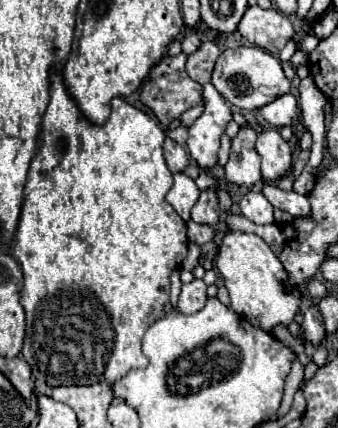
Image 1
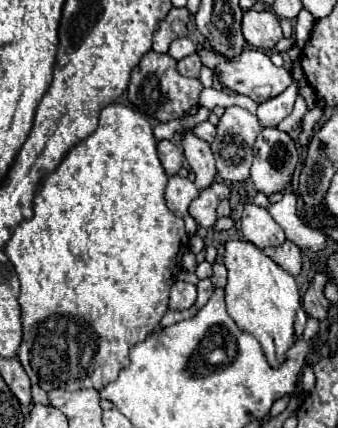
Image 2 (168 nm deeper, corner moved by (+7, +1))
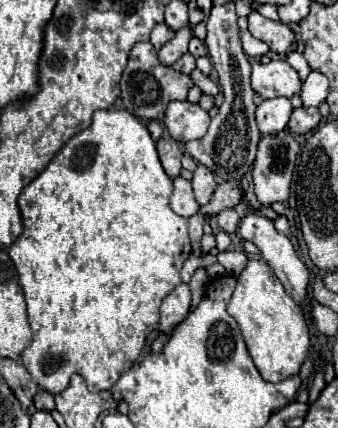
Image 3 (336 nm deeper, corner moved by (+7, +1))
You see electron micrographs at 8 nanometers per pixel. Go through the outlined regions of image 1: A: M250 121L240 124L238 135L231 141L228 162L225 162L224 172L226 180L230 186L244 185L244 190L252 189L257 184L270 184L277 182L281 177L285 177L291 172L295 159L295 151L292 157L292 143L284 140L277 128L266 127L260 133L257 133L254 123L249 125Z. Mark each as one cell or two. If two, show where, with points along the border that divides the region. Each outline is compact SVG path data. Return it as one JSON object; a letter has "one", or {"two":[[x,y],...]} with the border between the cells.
{"A":{"two":[[259,133],[254,145],[255,151],[260,158],[260,173],[264,182]]}}

